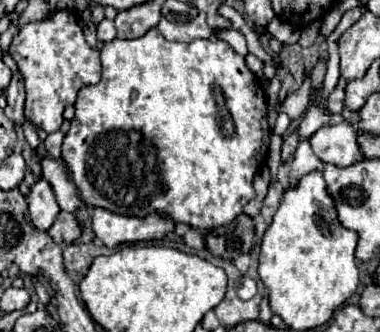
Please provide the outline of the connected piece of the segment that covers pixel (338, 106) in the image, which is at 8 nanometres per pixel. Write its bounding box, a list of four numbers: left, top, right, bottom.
[328,87,344,113]

